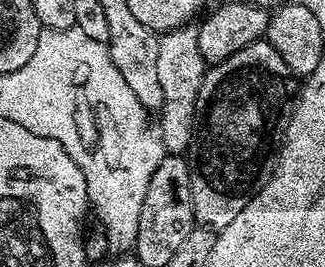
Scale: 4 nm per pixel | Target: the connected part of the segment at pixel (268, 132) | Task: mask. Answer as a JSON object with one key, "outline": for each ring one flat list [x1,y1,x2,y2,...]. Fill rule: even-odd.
{"outline":[[259,40,243,50,237,50,232,56,228,56,228,60,211,65,202,78,194,113,192,153,188,158,194,221,199,227,217,232,232,224,236,215,244,212,248,200,274,174,273,165,268,163,282,145,282,135,288,121,288,107,292,102,292,90,290,94,290,86,286,83,287,75,277,74,270,67,270,58,272,62,274,57,274,49,269,42]]}

